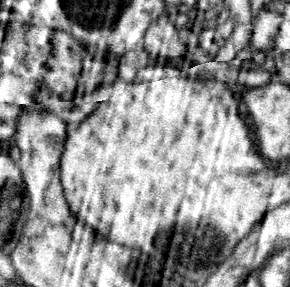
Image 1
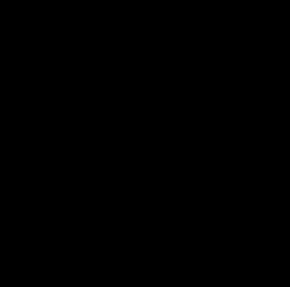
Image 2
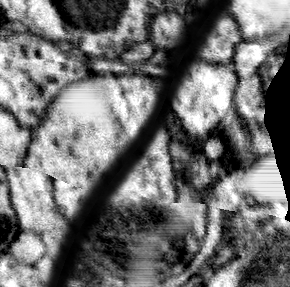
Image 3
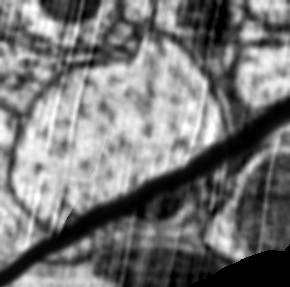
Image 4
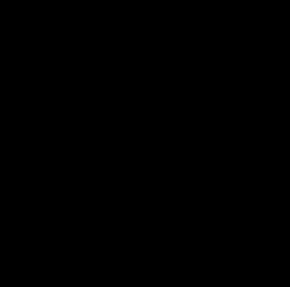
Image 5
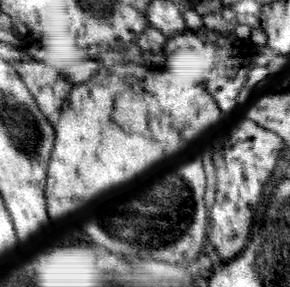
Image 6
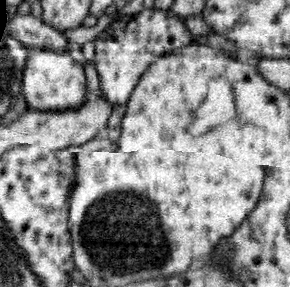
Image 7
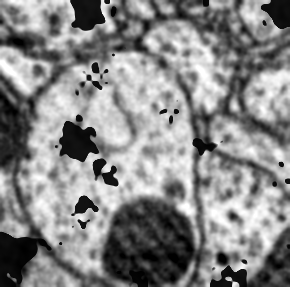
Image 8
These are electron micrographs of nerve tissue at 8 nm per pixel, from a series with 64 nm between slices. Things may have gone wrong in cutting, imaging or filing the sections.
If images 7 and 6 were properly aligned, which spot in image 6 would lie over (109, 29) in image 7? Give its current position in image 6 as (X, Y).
(245, 46)

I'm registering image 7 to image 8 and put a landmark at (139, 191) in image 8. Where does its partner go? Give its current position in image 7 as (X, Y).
(137, 178)

